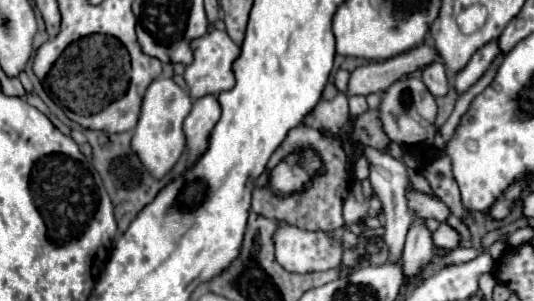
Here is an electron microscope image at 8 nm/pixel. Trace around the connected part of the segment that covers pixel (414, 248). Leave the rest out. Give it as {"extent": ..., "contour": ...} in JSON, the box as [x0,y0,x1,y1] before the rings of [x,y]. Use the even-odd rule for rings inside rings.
{"extent":[402,216,480,274],"contour":[[[416,216],[410,224],[404,252],[402,252],[402,262],[410,274],[418,270],[418,266],[426,266],[426,262],[434,262],[434,268],[442,268],[446,262],[468,262],[474,260],[480,252],[474,248],[462,248],[462,258],[434,258],[434,248],[432,248],[432,234],[426,228],[426,220]]]}

